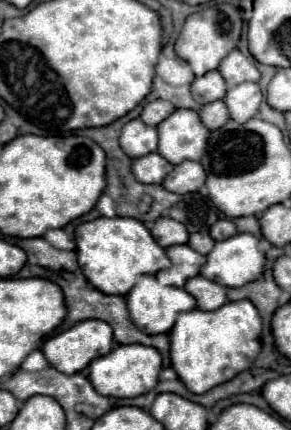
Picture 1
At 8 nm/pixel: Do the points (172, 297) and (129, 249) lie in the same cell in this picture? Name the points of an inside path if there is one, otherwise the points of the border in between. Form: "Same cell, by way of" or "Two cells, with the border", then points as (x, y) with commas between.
Two cells, with the border (125, 297), (126, 294), (128, 294), (128, 292), (130, 292), (130, 290), (132, 290), (132, 288), (136, 285), (137, 279), (142, 274), (155, 275)

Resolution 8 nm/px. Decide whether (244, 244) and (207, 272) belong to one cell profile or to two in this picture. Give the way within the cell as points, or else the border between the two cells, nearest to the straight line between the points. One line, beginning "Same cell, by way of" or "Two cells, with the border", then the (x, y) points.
Same cell, by way of (223, 253), (211, 260)

